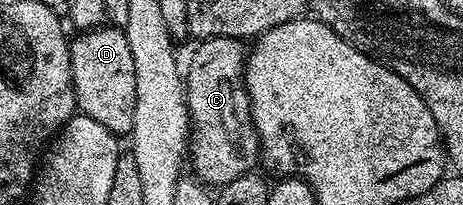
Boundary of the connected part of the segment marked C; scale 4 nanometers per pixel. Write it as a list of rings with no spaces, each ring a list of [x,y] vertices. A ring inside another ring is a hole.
[[[204,37],[198,42],[199,45],[191,53],[191,62],[185,65],[185,92],[187,94],[187,114],[191,116],[191,128],[189,130],[189,165],[193,168],[194,176],[198,177],[208,187],[222,187],[233,183],[241,175],[252,172],[261,161],[261,150],[259,148],[259,136],[255,130],[255,124],[251,122],[251,96],[247,94],[245,84],[245,45],[242,40],[234,37]]]

